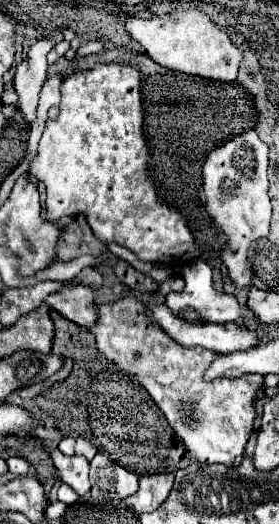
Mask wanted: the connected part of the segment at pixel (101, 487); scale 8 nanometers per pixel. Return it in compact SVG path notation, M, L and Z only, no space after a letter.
M96 453L96 457L90 461L90 495L94 499L124 499L138 491L138 477L110 461L106 453Z

